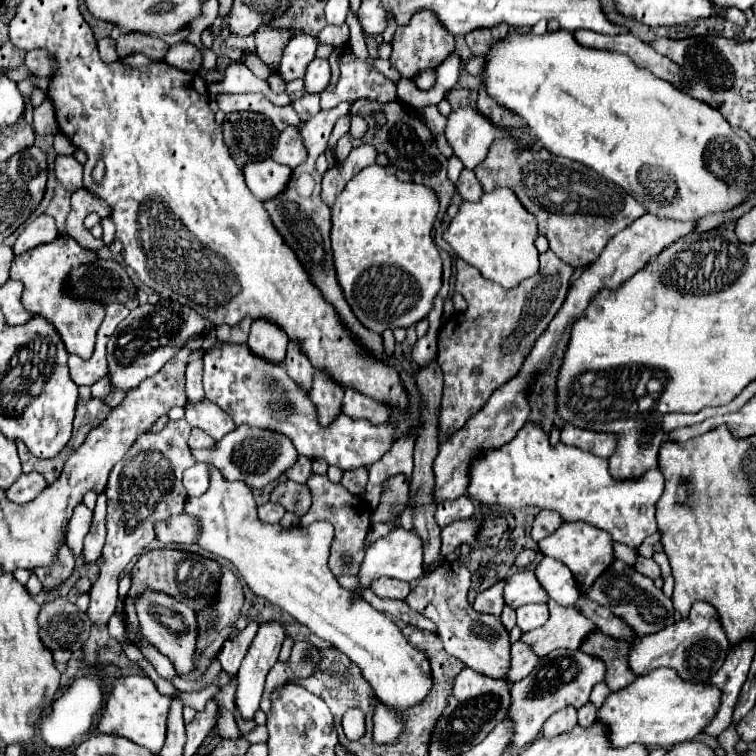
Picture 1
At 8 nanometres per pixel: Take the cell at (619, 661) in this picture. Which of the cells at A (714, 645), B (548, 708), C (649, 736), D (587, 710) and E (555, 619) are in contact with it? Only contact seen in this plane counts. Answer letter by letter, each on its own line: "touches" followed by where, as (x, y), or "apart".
A: touches (629, 663)
B: touches (597, 658)
C: touches (626, 686)
D: apart
E: touches (587, 637)

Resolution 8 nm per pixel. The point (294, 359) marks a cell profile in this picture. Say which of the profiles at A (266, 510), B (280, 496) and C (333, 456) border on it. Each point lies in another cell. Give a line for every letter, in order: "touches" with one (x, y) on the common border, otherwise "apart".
A: apart
B: apart
C: touches (293, 379)

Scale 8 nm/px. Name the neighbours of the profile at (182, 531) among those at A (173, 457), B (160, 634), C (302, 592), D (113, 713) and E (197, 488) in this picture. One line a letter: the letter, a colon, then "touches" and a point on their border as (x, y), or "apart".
A: touches (164, 520)
B: apart
C: touches (197, 522)
D: apart
E: apart

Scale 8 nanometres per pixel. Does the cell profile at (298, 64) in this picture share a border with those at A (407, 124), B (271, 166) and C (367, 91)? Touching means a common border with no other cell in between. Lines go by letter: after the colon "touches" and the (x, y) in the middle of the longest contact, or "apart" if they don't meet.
A: apart
B: apart
C: apart

